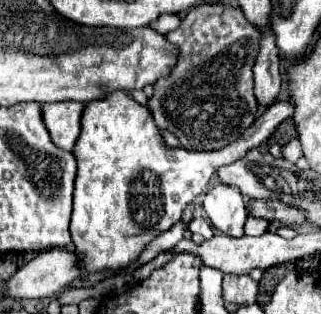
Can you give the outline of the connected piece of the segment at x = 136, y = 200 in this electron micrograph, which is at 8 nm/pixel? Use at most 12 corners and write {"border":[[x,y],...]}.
{"border":[[119,90],[87,102],[69,230],[81,276],[119,272],[213,172],[293,114],[215,152],[169,148]]}

